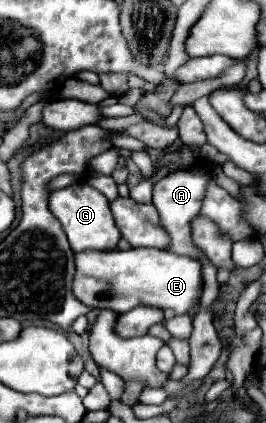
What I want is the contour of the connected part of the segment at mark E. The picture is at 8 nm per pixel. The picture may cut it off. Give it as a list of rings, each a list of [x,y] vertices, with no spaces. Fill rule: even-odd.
[[[132,248],[114,252],[80,252],[76,254],[74,296],[92,308],[108,308],[118,314],[136,306],[152,306],[188,314],[200,300],[204,278],[198,260],[170,250]]]

